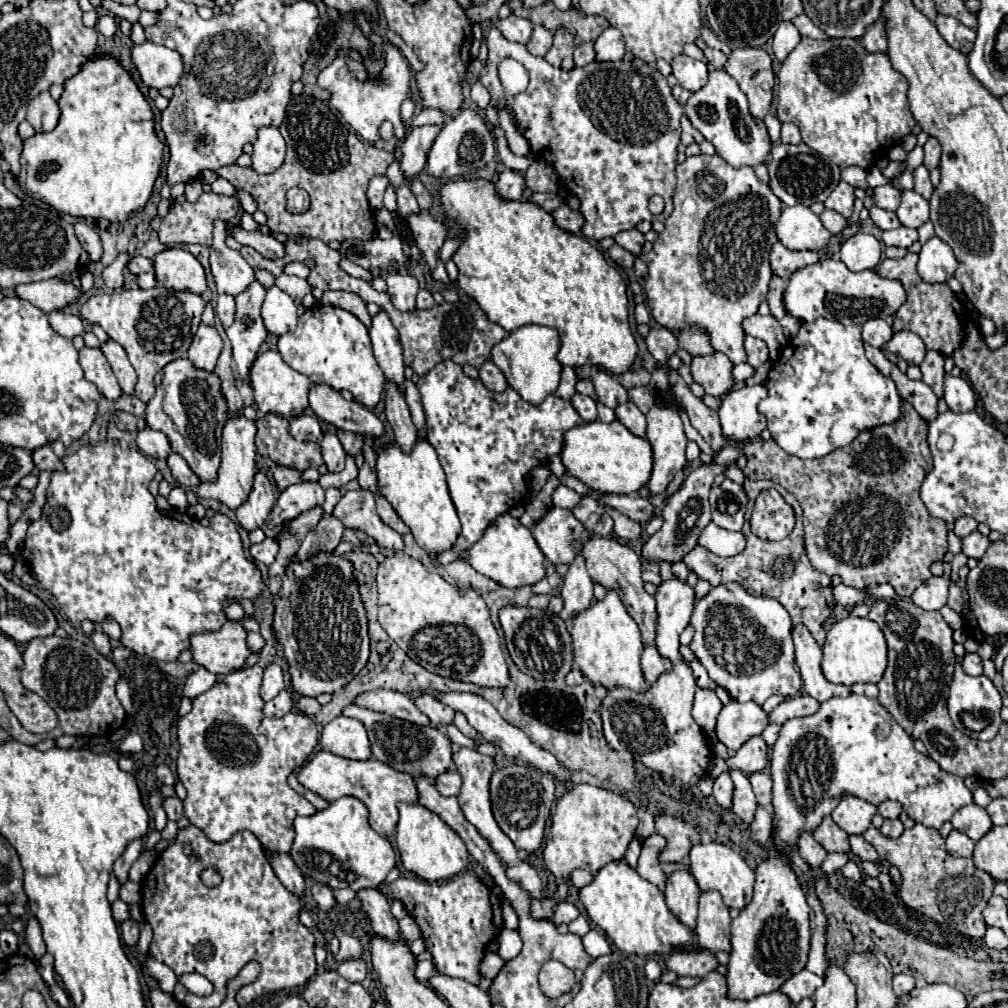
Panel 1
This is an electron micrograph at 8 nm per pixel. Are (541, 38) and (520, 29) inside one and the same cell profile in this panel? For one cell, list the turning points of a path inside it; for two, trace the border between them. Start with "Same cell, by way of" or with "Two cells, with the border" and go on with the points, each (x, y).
Two cells, with the border (526, 44), (530, 40), (533, 31), (533, 24)

